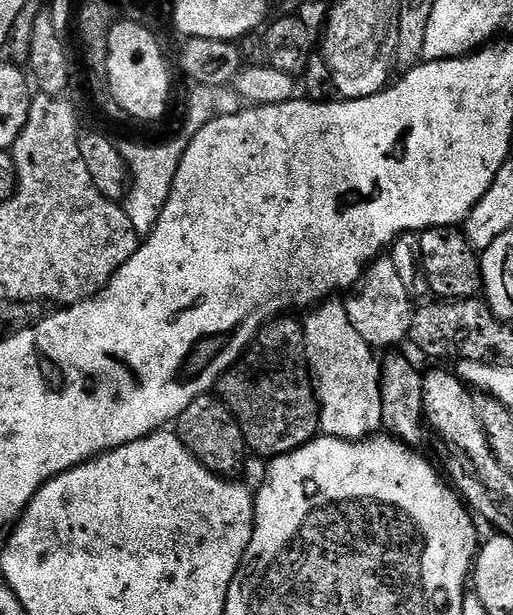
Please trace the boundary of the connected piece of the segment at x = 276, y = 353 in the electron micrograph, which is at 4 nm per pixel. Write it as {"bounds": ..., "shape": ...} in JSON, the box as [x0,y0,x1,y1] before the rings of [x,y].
{"bounds":[215,317,321,461],"shape":[[[278,317],[266,324],[259,335],[261,356],[257,363],[238,361],[229,370],[221,374],[215,388],[225,408],[237,419],[238,425],[245,434],[245,445],[250,452],[262,455],[265,461],[272,461],[279,455],[290,455],[305,443],[318,438],[321,431],[321,405],[317,401],[317,393],[309,362],[305,356],[305,328],[297,317]]]}

